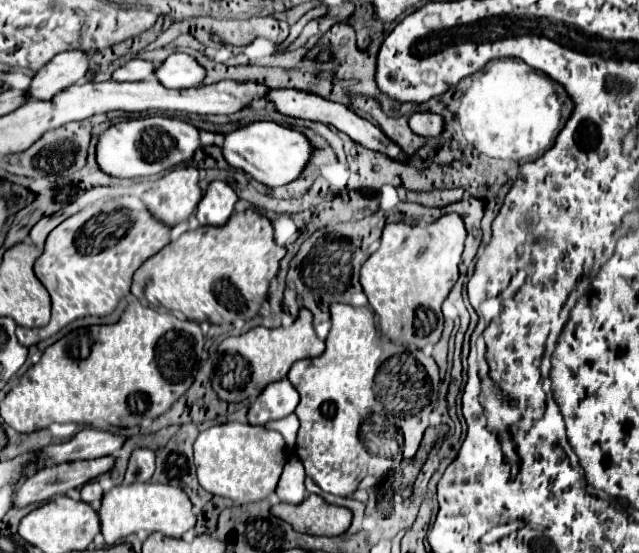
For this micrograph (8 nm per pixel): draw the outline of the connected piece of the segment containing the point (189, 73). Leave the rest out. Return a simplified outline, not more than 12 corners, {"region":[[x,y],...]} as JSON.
{"region":[[176,52],[156,68],[166,88],[192,88],[204,82],[206,68]]}

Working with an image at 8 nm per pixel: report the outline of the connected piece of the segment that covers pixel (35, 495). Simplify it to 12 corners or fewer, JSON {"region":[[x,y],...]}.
{"region":[[114,456],[46,466],[18,484],[14,508],[66,496],[114,466]]}

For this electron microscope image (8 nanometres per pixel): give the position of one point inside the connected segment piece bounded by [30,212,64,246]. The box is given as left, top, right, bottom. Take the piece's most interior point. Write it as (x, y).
(40, 231)

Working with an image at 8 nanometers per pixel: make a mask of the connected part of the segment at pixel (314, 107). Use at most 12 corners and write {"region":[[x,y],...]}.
{"region":[[270,90],[278,112],[318,120],[406,162],[404,150],[348,106],[300,90]]}

